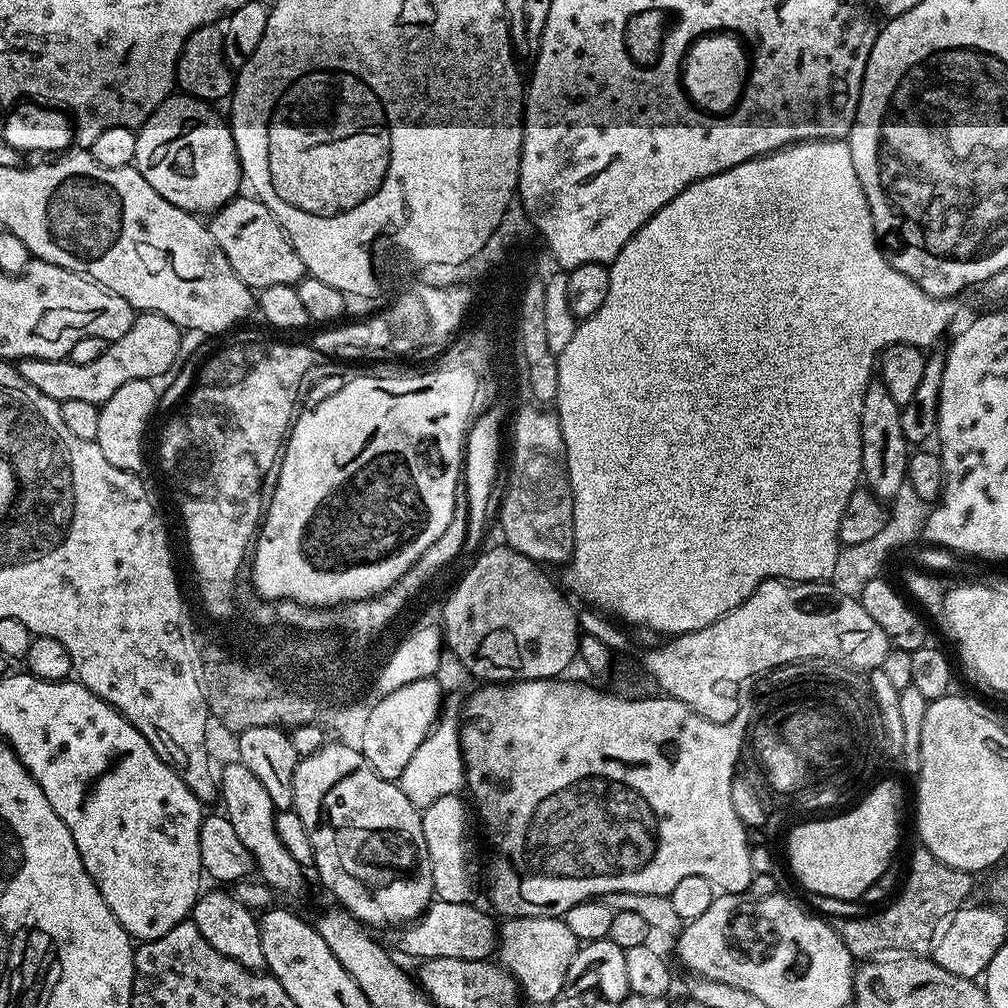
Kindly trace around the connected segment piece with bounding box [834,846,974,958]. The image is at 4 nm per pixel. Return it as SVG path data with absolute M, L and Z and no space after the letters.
M916 846L908 864L904 889L897 894L896 901L869 916L852 916L849 920L840 916L834 920L835 930L856 958L876 958L887 953L884 952L887 948L893 948L896 954L931 953L932 939L945 919L969 903L972 880L973 873L946 866L946 862L934 858L928 848Z

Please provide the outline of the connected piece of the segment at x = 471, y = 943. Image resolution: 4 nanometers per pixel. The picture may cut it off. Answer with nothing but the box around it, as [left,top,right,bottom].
[396,899,498,961]

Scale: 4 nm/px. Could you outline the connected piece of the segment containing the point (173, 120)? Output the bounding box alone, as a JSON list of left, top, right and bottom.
[134,94,242,214]

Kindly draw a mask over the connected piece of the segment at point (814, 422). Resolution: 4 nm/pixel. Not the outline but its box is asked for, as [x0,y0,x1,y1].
[554,138,957,634]

